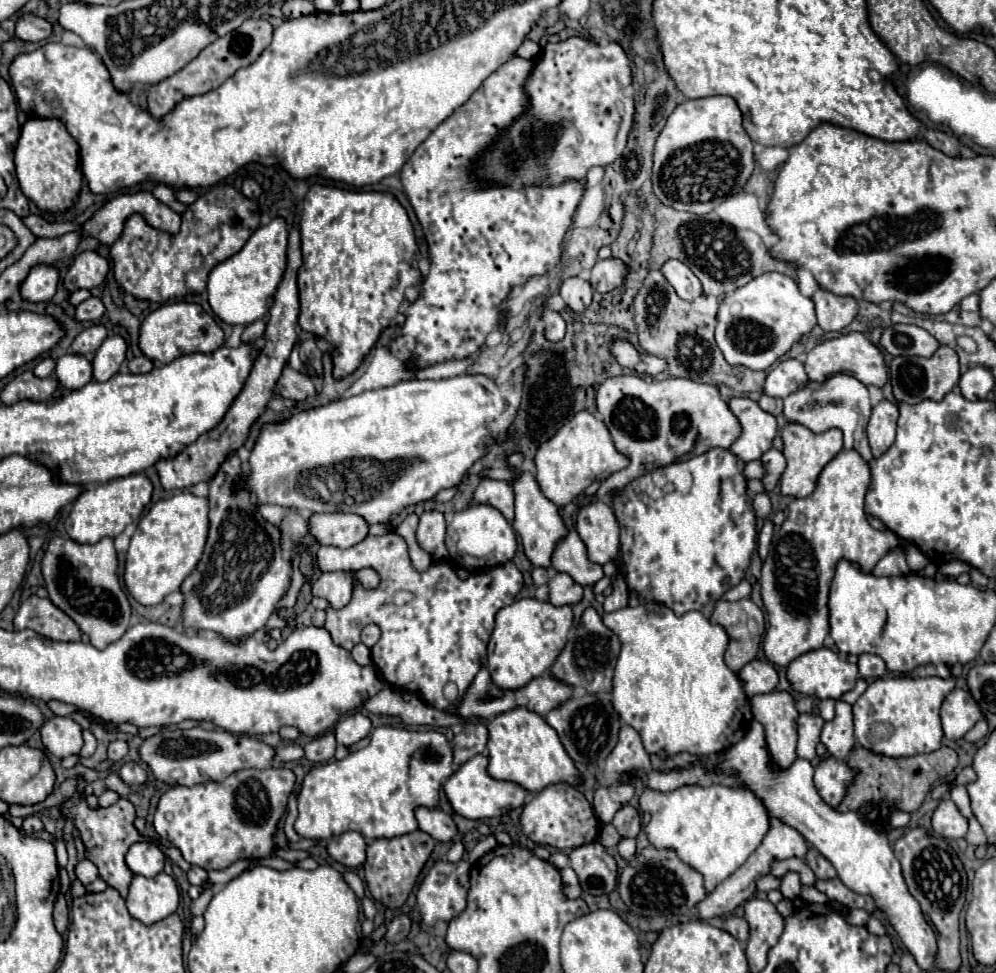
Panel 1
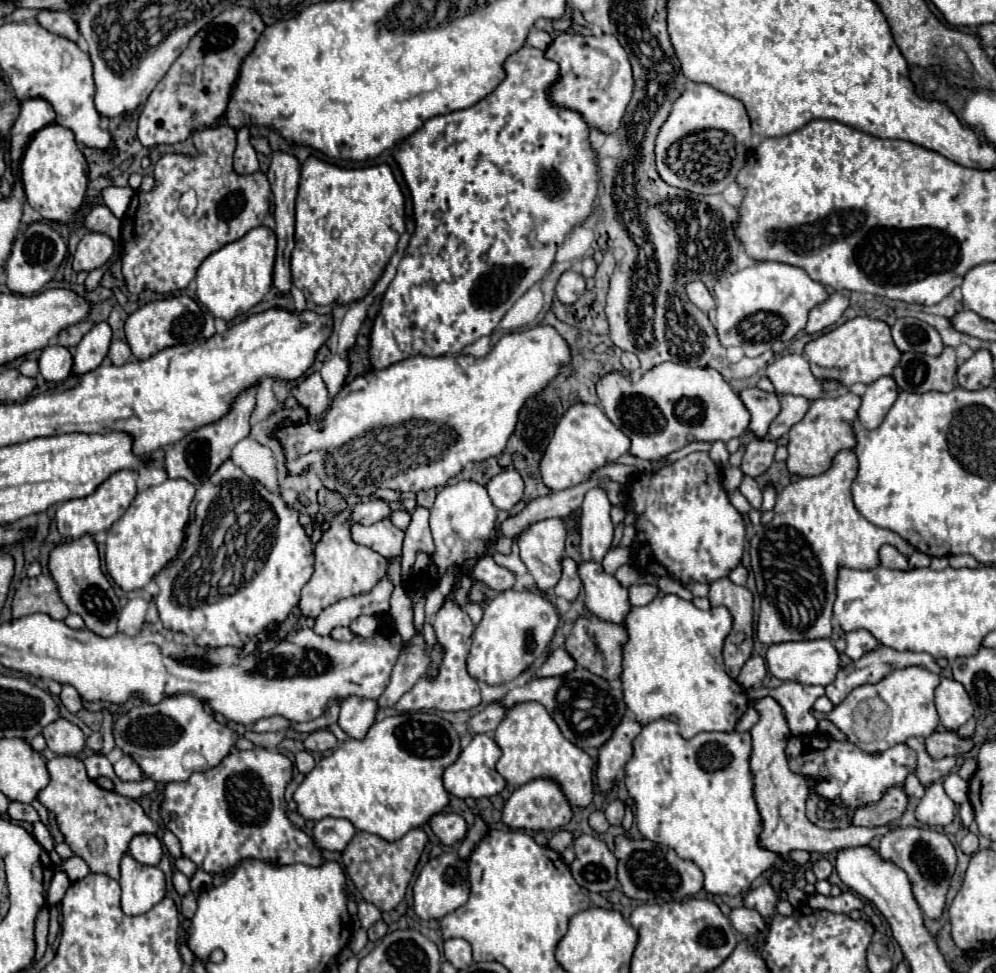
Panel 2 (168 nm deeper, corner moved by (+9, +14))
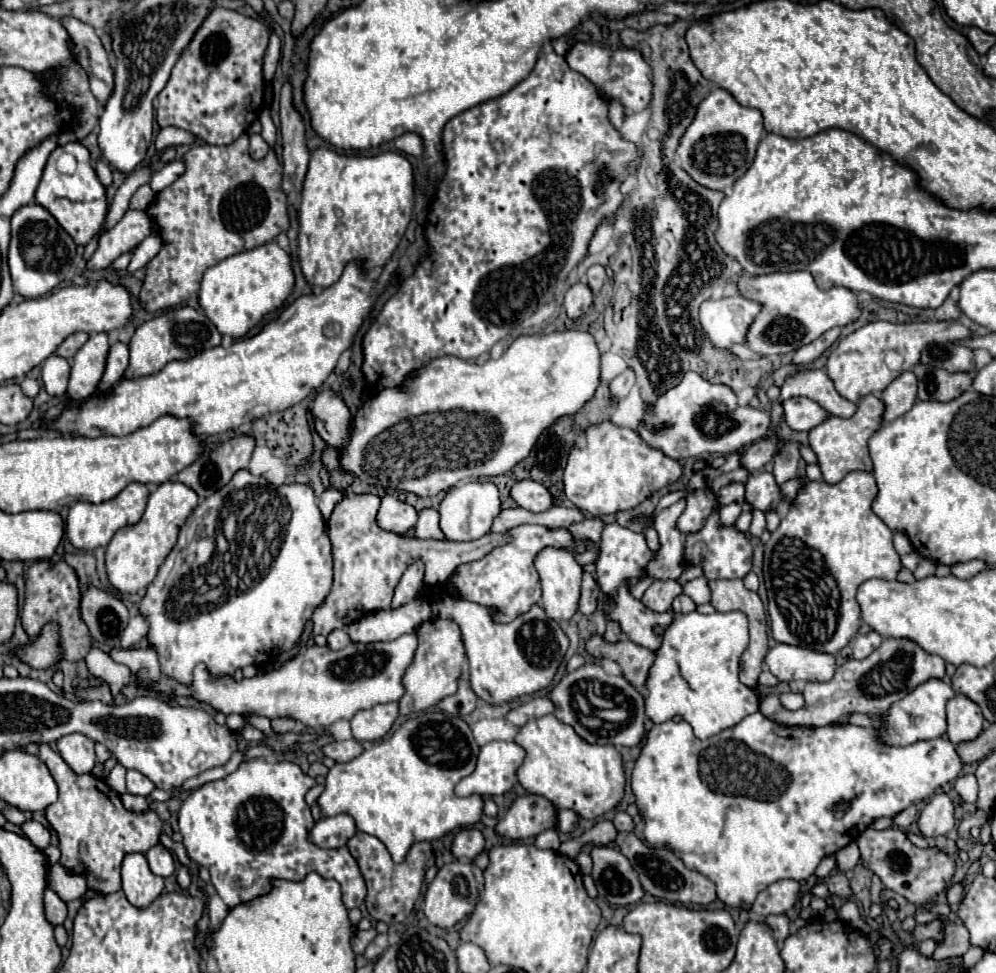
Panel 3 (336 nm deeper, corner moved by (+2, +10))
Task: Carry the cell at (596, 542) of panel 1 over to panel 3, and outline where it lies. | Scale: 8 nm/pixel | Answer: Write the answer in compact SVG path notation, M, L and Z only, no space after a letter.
M608 523L602 531L602 539L598 545L598 559L596 559L596 581L602 593L614 593L614 589L626 579L636 583L638 577L644 573L646 563L652 559L652 551L646 547L644 535L628 531L618 523Z

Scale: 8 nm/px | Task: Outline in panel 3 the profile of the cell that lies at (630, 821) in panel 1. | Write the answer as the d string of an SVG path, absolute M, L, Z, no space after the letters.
M618 811L616 817L614 817L614 827L616 827L618 831L632 831L632 829L634 829L632 817L630 817L626 811Z

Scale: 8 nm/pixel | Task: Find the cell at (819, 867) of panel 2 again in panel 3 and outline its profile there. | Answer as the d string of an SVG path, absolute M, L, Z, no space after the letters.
M842 871L838 873L832 873L828 879L826 879L826 885L830 889L832 895L840 895L840 897L848 897L852 891L850 891L850 885L848 885L848 879Z

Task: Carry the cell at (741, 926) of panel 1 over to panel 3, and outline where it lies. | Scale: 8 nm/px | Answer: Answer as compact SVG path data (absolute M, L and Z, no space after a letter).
M768 915L768 917L764 917L762 923L766 923L772 929L772 935L778 941L784 941L790 933L790 921L786 915Z

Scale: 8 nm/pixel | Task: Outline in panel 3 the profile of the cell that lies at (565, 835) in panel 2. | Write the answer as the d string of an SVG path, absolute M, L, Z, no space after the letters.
M544 715L522 725L514 743L526 751L516 775L528 793L542 795L560 809L572 809L582 819L596 819L620 803L626 779L622 755L612 745L586 745L570 725L558 721L554 715Z

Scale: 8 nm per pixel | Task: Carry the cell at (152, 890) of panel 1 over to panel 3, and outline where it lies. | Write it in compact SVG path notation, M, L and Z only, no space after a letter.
M130 853L122 861L122 889L134 907L146 909L162 893L164 879L150 873L144 853Z

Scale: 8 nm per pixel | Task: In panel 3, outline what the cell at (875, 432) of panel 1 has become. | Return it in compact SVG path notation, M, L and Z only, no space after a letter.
M906 371L882 391L882 403L884 403L882 421L894 421L902 413L910 411L914 401L916 401L914 373Z

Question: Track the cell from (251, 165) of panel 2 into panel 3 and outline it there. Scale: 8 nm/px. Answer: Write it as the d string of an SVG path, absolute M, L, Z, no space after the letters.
M250 135L250 157L252 159L260 161L260 159L266 157L268 151L270 151L270 147L268 147L268 143L260 135Z

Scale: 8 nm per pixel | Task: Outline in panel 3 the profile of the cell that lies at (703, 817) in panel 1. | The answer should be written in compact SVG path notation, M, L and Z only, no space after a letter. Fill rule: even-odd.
M754 713L750 717L744 717L738 725L724 729L718 735L712 735L704 741L696 739L692 733L692 727L682 719L670 719L658 725L652 725L652 729L646 733L644 747L634 763L630 785L636 795L636 805L644 815L644 837L654 847L668 847L674 853L680 853L682 861L690 865L690 869L698 869L702 875L710 877L716 885L718 899L730 907L742 907L752 905L756 895L766 889L770 883L780 879L796 879L804 881L810 875L814 875L814 869L826 855L834 855L838 849L846 847L848 843L856 841L856 837L874 821L880 817L894 817L900 811L904 811L908 805L916 803L920 805L922 799L930 797L938 787L944 783L956 779L962 771L962 761L956 753L956 747L946 737L936 737L930 741L918 741L908 747L890 747L876 741L876 729L874 727L856 727L856 725L826 725L826 727L784 727L770 719L766 719L762 713ZM840 803L844 805L844 813L838 813ZM866 817L866 819L864 819Z

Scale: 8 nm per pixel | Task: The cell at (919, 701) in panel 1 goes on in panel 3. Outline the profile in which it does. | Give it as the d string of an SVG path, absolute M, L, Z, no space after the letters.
M942 679L924 681L906 697L892 703L892 707L886 713L874 715L874 717L880 717L880 727L876 729L878 741L894 747L904 747L904 745L912 745L914 741L942 737L946 733L946 701L952 699L954 695L956 695L954 689Z

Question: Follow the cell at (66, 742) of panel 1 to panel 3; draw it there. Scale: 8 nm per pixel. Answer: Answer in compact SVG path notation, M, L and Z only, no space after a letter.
M70 733L70 735L64 735L62 739L58 739L56 747L58 747L58 753L62 755L62 759L76 773L90 773L92 771L92 767L96 763L92 739L88 739L82 733Z

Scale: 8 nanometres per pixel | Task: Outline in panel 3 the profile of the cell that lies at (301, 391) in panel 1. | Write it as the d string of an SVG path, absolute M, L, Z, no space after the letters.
M324 389L312 401L310 413L314 417L316 433L328 445L342 451L350 439L350 411L344 405L342 397L332 389Z

